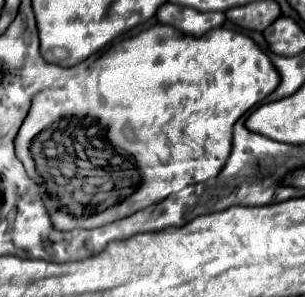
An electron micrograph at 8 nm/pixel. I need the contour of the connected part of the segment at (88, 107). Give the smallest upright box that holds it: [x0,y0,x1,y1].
[16,24,280,230]

